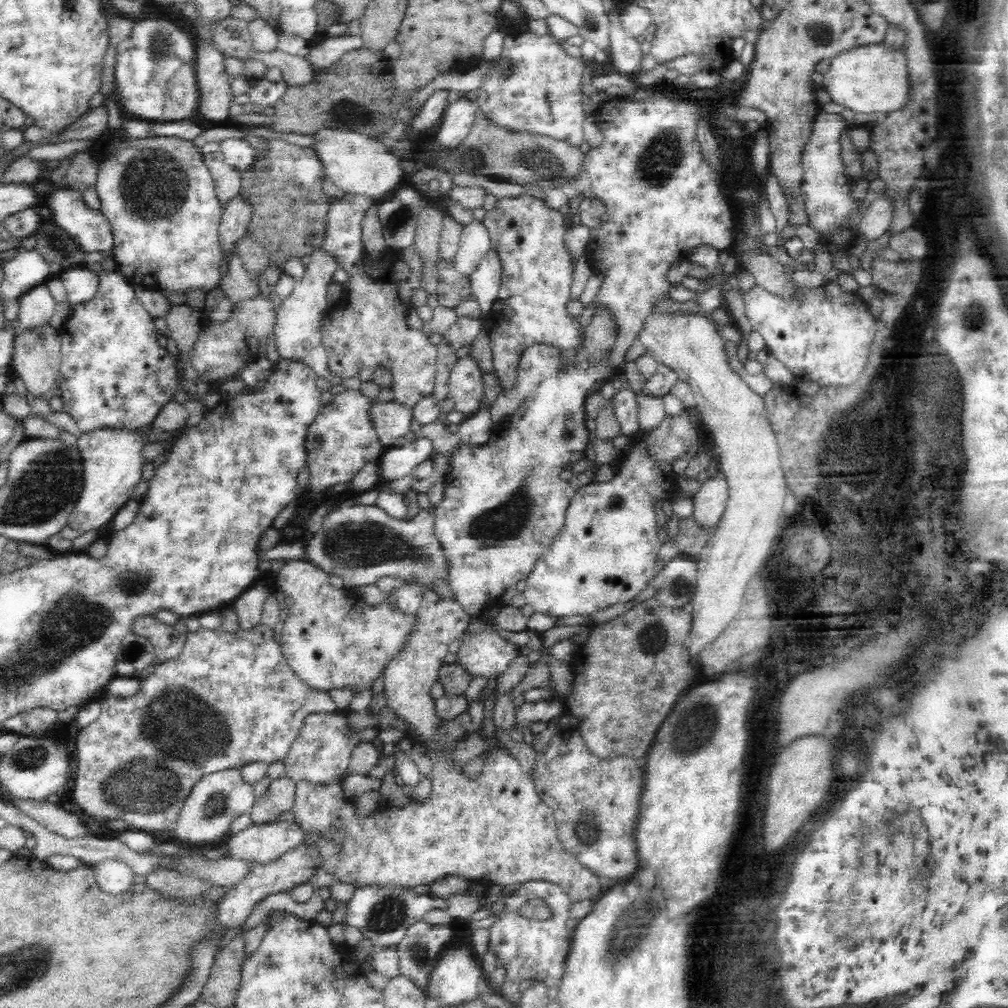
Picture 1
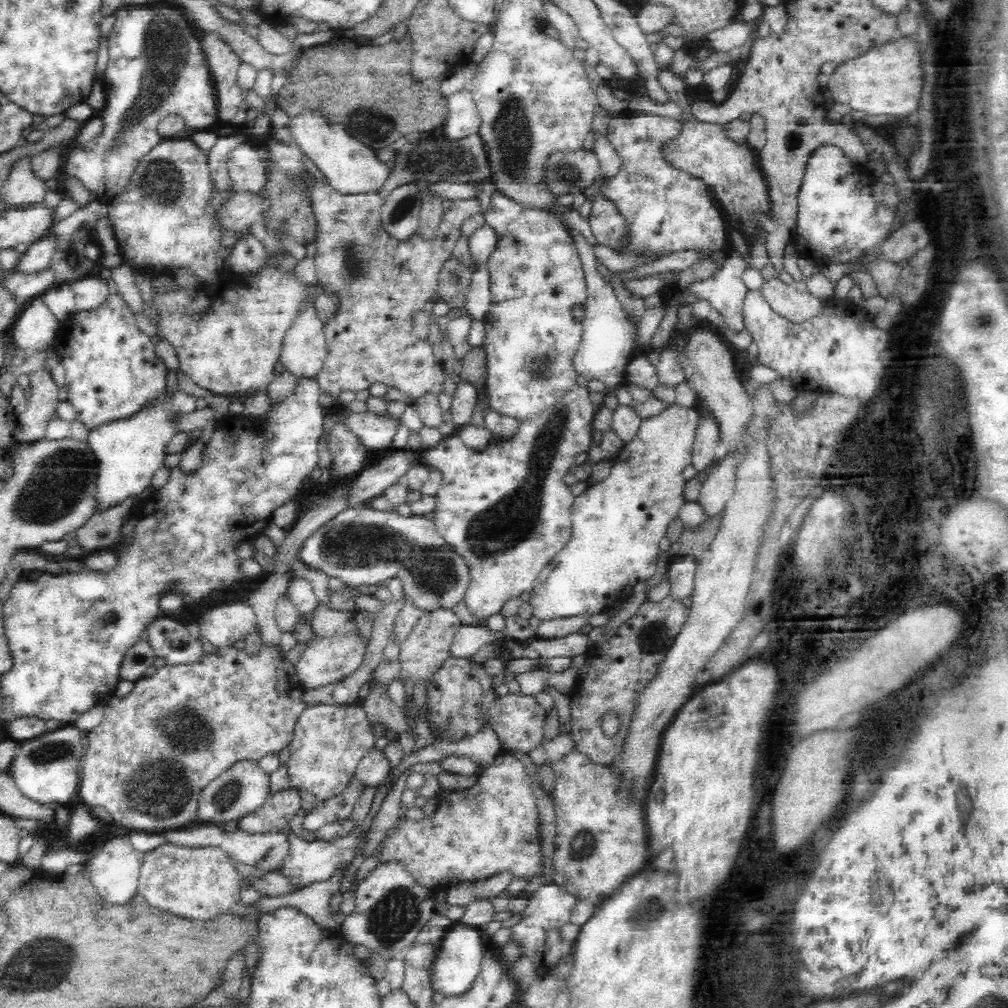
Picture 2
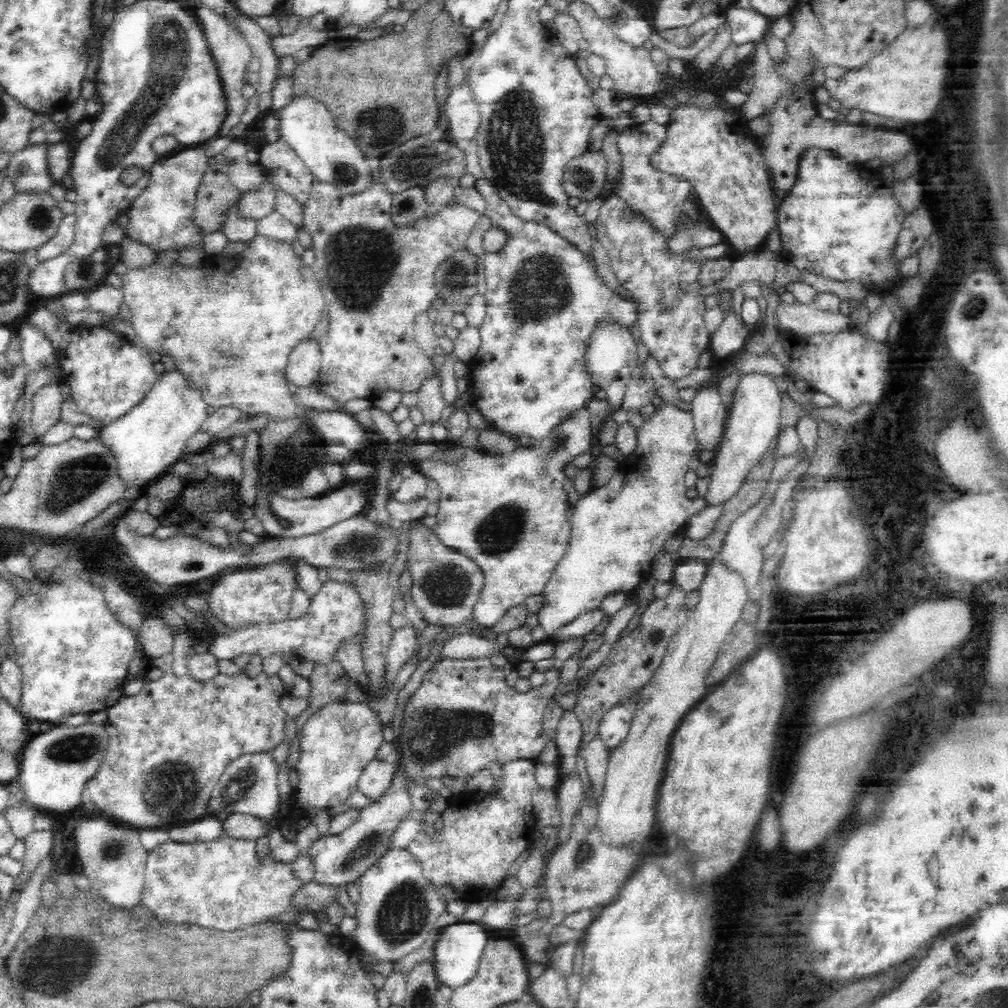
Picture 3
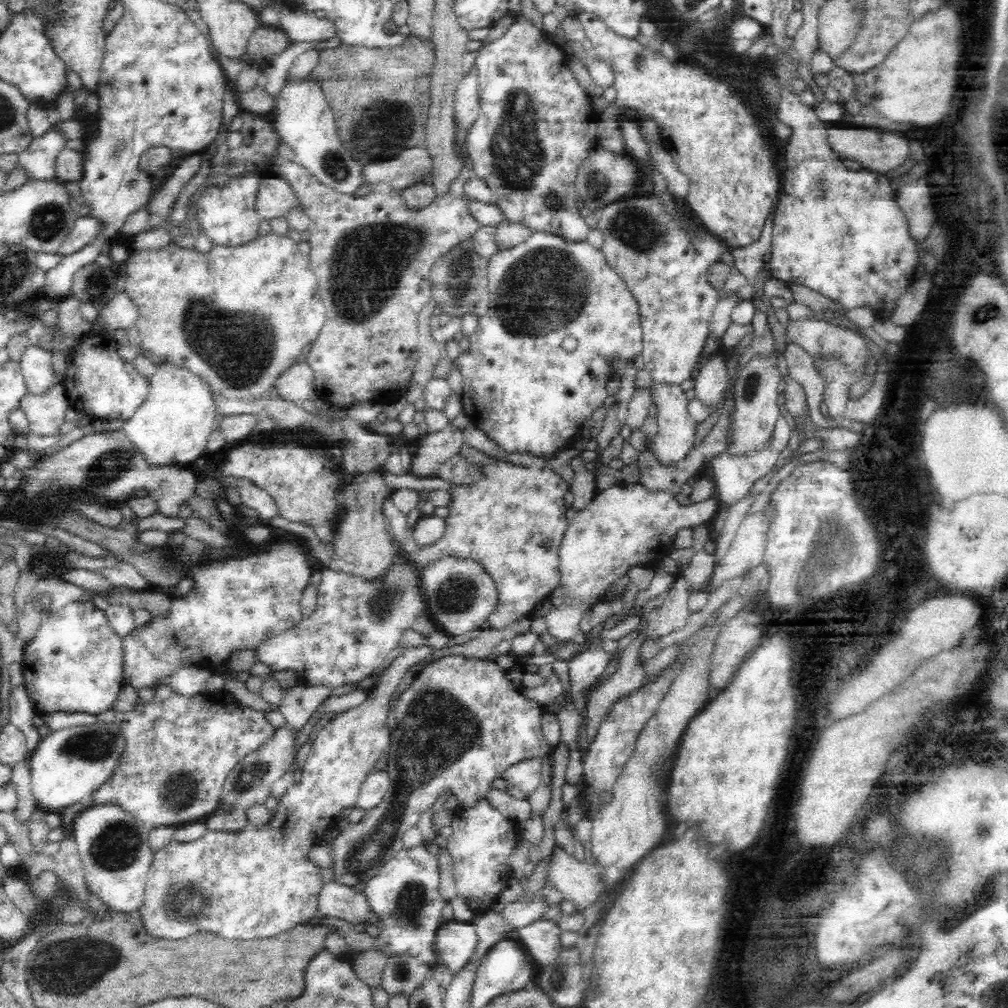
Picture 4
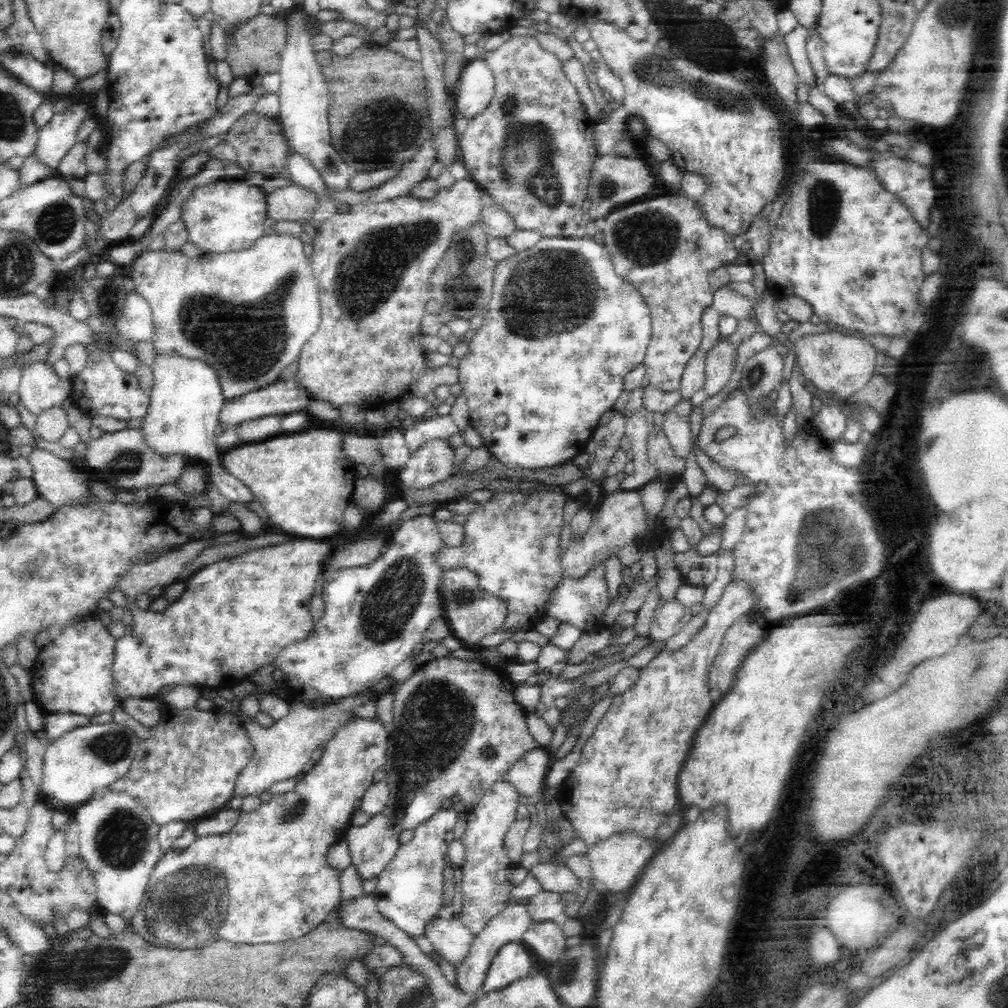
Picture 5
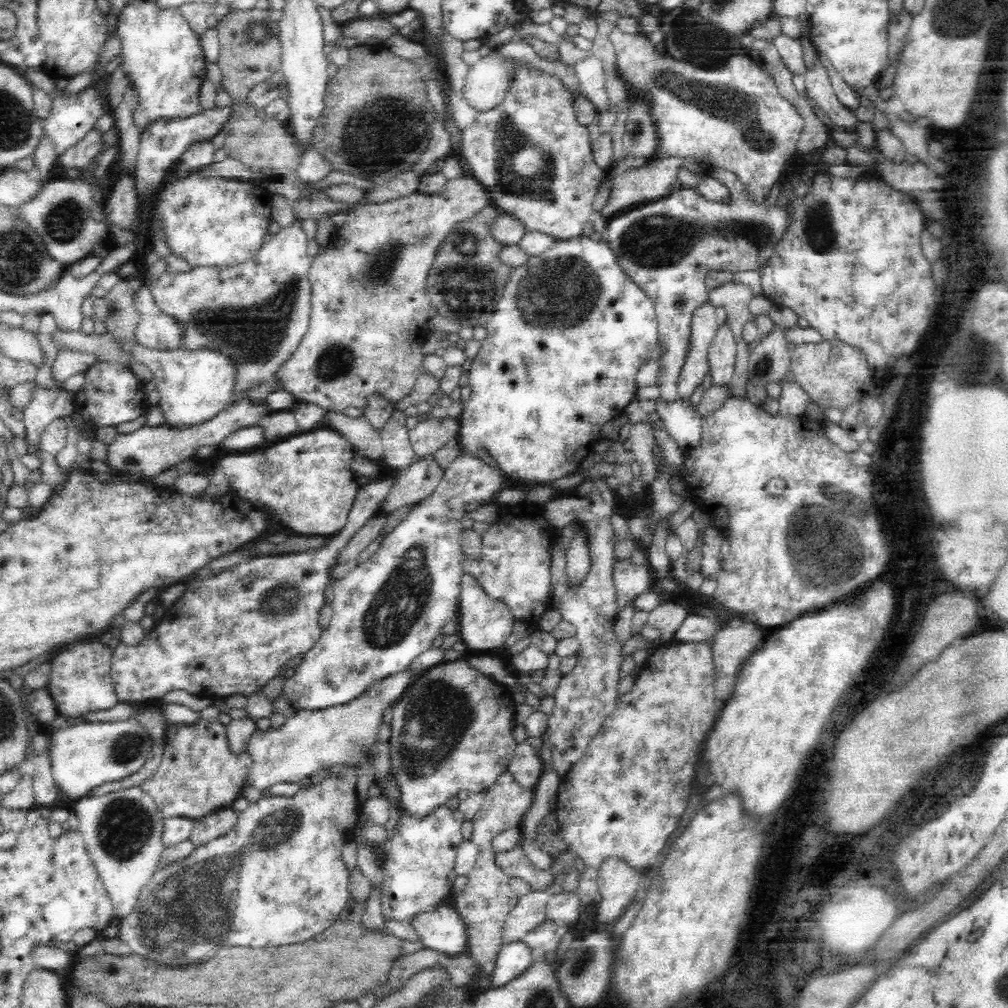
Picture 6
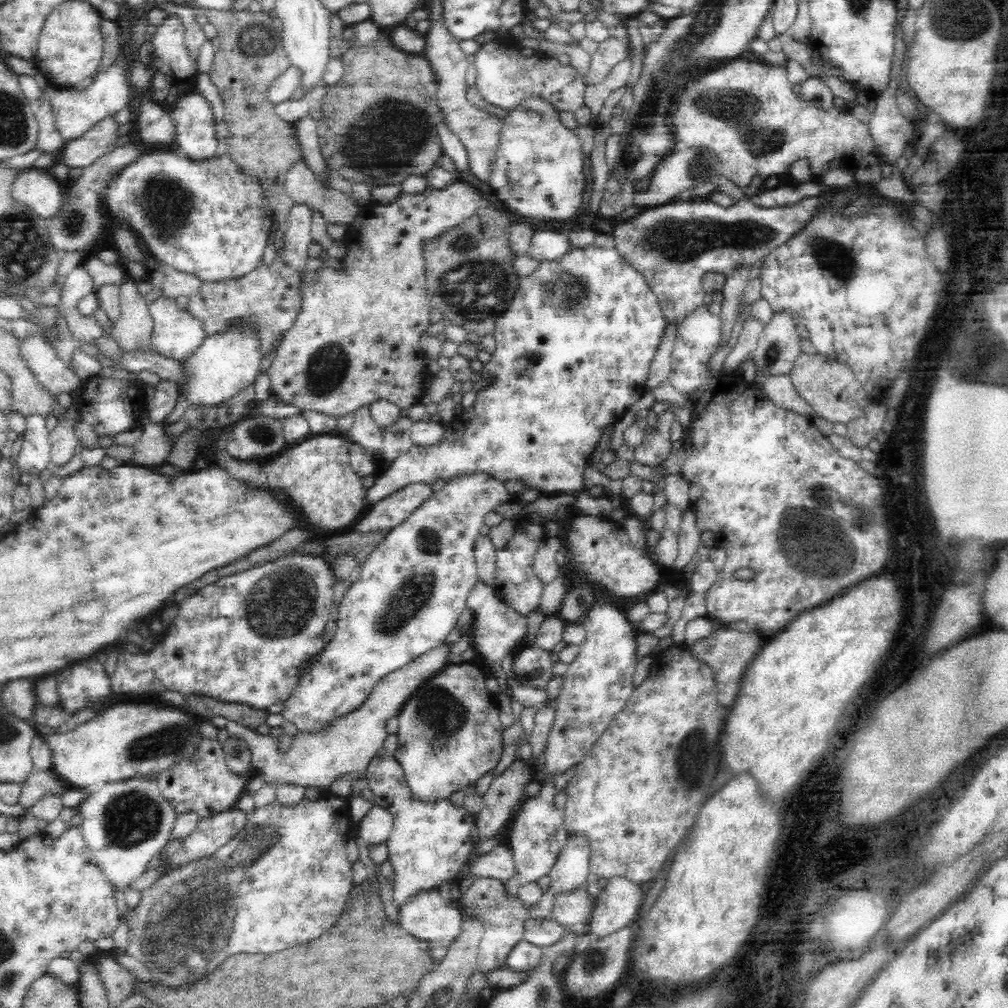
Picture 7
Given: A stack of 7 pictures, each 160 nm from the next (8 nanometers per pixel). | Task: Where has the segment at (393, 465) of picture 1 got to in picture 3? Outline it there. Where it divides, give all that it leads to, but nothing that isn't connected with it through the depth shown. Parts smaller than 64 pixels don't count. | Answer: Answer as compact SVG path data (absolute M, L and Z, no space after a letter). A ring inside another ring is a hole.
M370 478L361 481L347 481L338 488L332 488L328 492L324 492L316 497L301 498L300 500L292 500L283 496L270 492L269 508L277 518L284 518L288 522L296 522L300 524L300 536L306 534L314 534L330 528L342 520L346 520L351 516L356 516L358 513L369 512L371 495L374 494L376 486L375 478Z

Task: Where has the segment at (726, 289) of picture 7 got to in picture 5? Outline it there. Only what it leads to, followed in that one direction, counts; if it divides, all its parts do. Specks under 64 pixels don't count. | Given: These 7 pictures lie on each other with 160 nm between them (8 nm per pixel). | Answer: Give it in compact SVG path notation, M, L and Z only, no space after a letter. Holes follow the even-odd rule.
M721 337L718 344L708 351L705 358L705 380L702 388L708 396L720 392L730 380L734 370L734 357L737 346L726 337Z

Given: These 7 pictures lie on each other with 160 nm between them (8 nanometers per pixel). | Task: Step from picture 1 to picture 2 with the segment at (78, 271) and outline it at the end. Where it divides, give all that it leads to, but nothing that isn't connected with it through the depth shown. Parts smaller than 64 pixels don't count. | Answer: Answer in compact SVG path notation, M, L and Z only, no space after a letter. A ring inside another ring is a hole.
M94 272L88 277L78 278L78 280L70 280L69 285L74 291L74 302L77 311L98 308L107 294L109 281L99 276L95 276Z

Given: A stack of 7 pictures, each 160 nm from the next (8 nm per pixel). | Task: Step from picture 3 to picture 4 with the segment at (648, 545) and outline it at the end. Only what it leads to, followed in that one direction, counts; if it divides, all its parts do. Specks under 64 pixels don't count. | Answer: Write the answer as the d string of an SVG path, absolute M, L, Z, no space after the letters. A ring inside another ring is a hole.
M652 382L653 402L656 403L658 432L652 436L652 440L647 442L647 448L654 453L658 462L664 466L674 465L682 460L692 450L694 444L694 435L698 422L690 418L687 406L689 400L677 384L658 384ZM641 482L620 486L616 484L607 490L598 492L590 504L577 512L569 521L563 541L559 548L560 587L566 597L562 606L552 606L548 614L544 616L547 624L547 632L554 636L558 643L568 643L581 639L580 622L582 615L604 596L605 590L610 589L624 573L631 568L655 565L660 562L672 549L674 534L681 528L688 528L704 524L717 515L720 506L716 498L694 502L682 506L676 501L676 496L661 492L646 491Z

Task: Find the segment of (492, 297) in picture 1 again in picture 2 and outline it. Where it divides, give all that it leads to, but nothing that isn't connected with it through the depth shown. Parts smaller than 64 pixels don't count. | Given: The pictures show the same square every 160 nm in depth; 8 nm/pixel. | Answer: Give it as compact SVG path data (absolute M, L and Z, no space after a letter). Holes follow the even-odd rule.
M481 265L472 273L469 291L466 294L465 309L467 315L474 320L483 320L489 313L492 304L490 292L490 271Z

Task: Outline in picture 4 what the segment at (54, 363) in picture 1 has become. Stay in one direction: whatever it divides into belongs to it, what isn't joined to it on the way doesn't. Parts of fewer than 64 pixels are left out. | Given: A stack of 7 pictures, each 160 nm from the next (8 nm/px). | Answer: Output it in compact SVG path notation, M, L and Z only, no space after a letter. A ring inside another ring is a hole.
M57 381L44 394L26 394L18 402L18 407L26 413L30 432L40 436L59 434L65 421L66 408L71 405L66 389Z

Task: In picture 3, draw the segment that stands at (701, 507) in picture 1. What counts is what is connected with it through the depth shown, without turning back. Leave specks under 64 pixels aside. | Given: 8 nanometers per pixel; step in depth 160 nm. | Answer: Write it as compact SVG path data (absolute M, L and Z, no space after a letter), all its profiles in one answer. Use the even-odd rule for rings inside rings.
M759 372L743 374L740 377L733 406L728 411L725 431L719 447L711 456L710 484L705 498L706 504L725 503L736 495L747 474L758 465L768 450L770 442L779 435L781 392L776 389L774 376Z

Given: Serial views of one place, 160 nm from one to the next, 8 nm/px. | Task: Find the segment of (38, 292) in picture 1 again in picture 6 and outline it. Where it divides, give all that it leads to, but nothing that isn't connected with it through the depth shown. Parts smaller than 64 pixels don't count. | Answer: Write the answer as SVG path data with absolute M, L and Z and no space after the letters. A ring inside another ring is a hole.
M32 381L32 385L32 400L23 410L23 419L27 453L36 455L38 451L35 449L40 447L40 432L46 430L52 420L75 412L75 392L62 391L55 386L44 389L36 381Z

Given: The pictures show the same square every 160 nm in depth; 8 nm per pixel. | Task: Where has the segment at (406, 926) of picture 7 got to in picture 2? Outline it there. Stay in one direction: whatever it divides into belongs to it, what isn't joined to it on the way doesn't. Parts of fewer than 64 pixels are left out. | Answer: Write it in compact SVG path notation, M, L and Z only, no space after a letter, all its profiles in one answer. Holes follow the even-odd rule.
M457 922L438 943L440 948L438 948L431 970L433 992L442 991L446 997L461 995L463 992L468 991L472 983L477 980L481 969L481 960L485 949L484 944L482 944L480 929Z

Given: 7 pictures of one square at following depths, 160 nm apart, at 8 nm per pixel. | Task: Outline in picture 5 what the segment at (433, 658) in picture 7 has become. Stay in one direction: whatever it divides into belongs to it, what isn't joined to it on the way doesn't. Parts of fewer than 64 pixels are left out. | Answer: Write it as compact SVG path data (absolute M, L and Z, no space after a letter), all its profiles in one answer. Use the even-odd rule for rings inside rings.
M366 690L359 695L351 695L342 698L335 704L323 706L311 706L297 698L293 698L289 704L288 716L276 721L272 726L263 727L255 719L244 718L244 728L246 735L254 747L254 755L251 756L251 762L246 764L244 770L235 780L234 792L232 796L260 796L266 792L275 782L288 780L298 776L300 772L306 772L309 769L308 762L312 765L310 755L319 747L324 748L348 721L355 717L353 711L369 701L376 703L379 700L379 694Z

